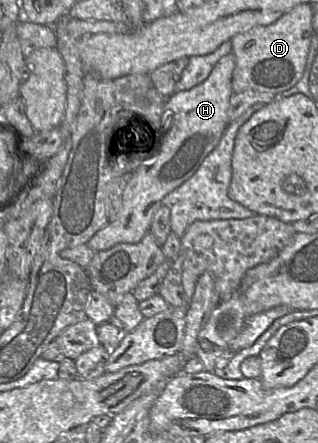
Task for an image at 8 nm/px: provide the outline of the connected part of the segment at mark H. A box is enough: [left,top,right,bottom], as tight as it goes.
[87,53,235,252]

